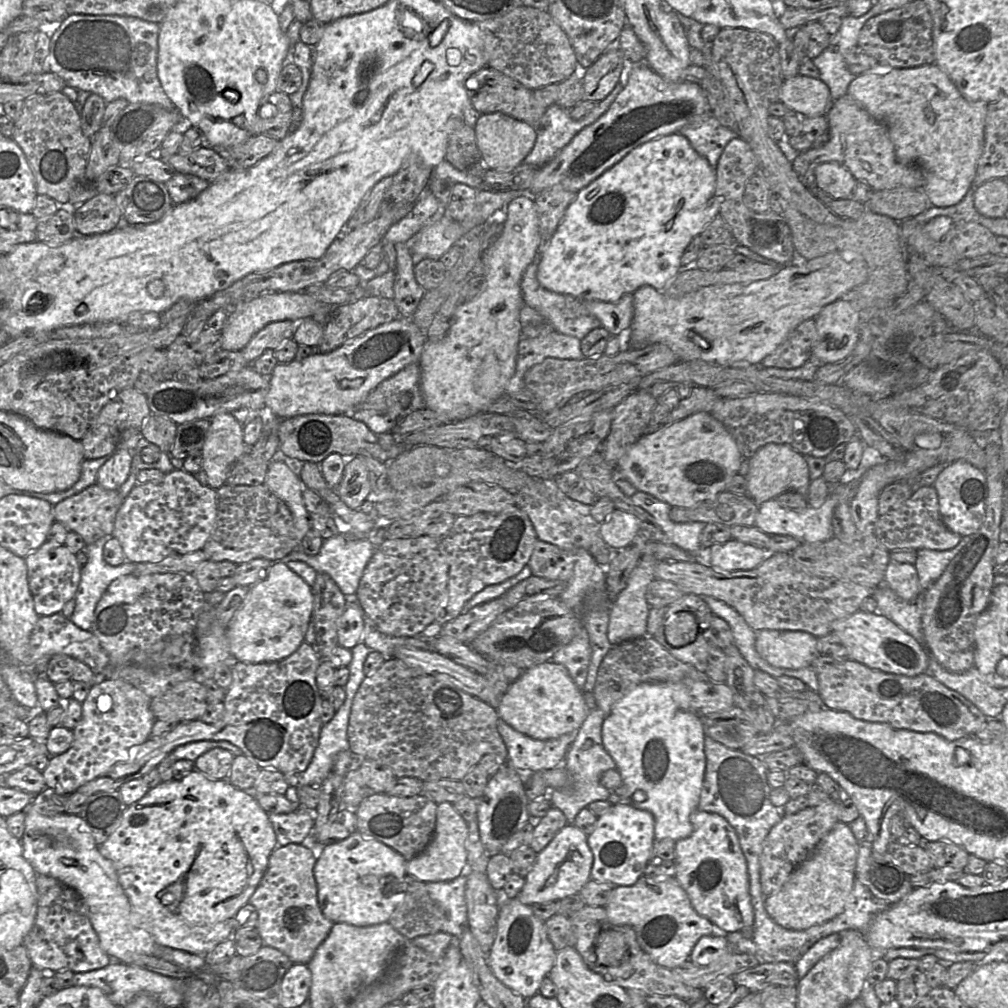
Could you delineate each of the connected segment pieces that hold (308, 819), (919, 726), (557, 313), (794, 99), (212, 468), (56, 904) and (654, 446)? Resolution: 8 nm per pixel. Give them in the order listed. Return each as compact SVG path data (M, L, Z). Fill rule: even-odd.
M300 806L291 813L268 814L268 818L276 834L278 846L296 843L311 848L312 829L315 824L312 811Z
M819 654L813 660L811 667L815 670L818 679L817 693L825 706L833 710L847 712L859 720L886 723L895 729L922 733L933 732L948 741L974 736L987 720L974 704L961 694L944 686L928 672L913 677L885 673L852 659L838 661L829 654Z
M537 248L533 261L527 266L521 280L521 292L525 304L537 310L551 325L552 330L579 340L583 339L590 331L600 327L601 322L587 310L582 300L571 295L552 292L544 288L537 279L537 268L543 254L543 248Z
M796 75L784 79L778 101L800 117L826 116L831 107L830 89L820 79Z
M217 413L210 421L210 428L201 450L202 469L206 472L208 486L217 490L226 483L231 467L248 451L248 446L243 440L243 424L232 413Z
M42 874L37 875L36 886L39 894L37 914L33 926L23 942L33 967L48 972L48 974L54 974L62 970L83 973L109 965L112 958L102 949L90 922L87 907L80 895L59 880Z
M698 412L651 429L628 448L617 464L617 478L629 481L671 507L691 508L726 491L743 456L724 425L709 412Z

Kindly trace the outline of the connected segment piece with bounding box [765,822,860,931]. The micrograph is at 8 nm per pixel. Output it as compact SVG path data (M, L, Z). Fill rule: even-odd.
M837 822L782 888L766 898L765 909L770 918L786 929L800 931L840 914L854 886L859 844L848 824Z

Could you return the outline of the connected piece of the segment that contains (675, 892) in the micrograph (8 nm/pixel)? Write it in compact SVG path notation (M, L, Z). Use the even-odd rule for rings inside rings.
M642 875L632 886L616 886L605 909L611 925L630 926L643 951L655 963L668 969L689 960L693 947L702 936L727 935L695 911L689 896L675 877L649 878Z

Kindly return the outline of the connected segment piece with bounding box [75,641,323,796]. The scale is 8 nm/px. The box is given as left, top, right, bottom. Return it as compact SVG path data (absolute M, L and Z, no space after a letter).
M305 641L291 655L280 661L262 663L234 661L231 669L232 683L225 692L223 716L219 721L213 724L204 723L200 719L185 721L160 737L150 737L135 750L130 759L118 762L107 772L87 782L75 792L90 796L99 791L118 790L124 783L141 778L150 770L157 768L176 747L200 740L228 741L237 746L243 755L260 768L274 768L283 774L290 771L302 773L312 760L323 725L320 719L322 697L316 684L316 671L321 661L315 646Z

